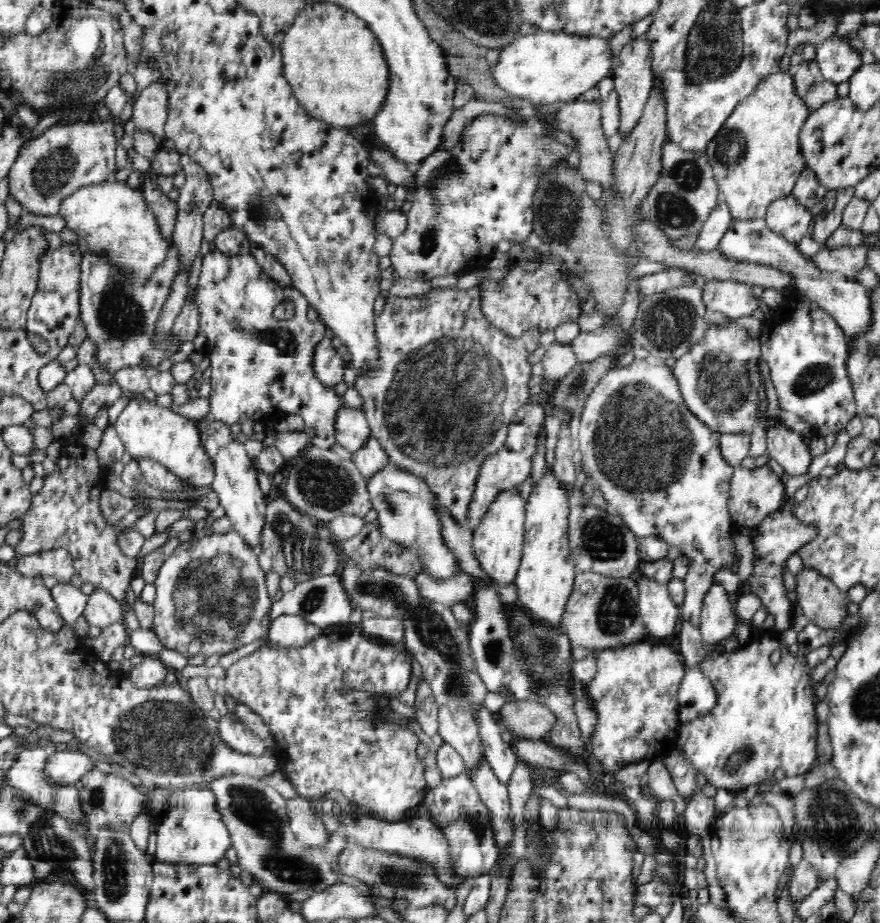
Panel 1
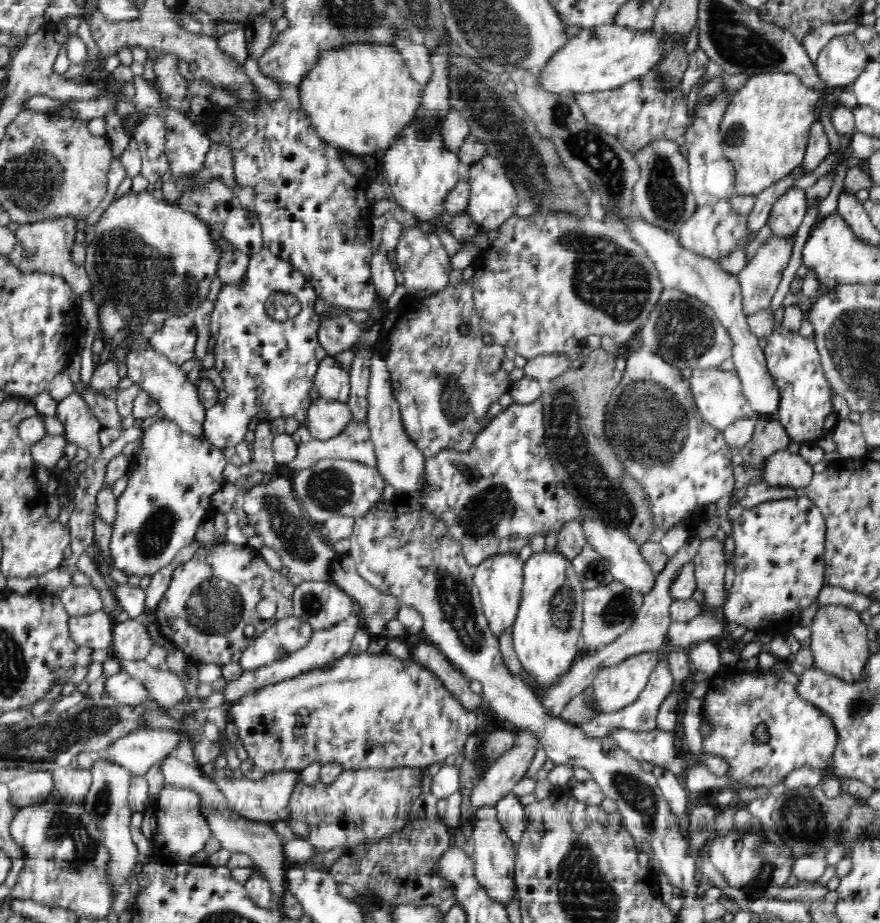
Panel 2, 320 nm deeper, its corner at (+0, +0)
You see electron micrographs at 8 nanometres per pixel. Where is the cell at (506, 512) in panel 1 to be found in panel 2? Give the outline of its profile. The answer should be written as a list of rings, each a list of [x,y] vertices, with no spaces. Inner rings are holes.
[[[502,552],[488,556],[474,567],[474,584],[479,590],[483,612],[497,638],[504,630],[512,629],[517,618],[523,589],[523,566],[519,554]]]

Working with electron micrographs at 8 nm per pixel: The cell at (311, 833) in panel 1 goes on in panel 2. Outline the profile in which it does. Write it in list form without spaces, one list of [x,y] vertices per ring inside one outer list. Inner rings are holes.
[[[289,770],[266,773],[261,779],[252,781],[238,774],[225,777],[220,790],[225,794],[228,806],[236,814],[260,823],[286,821],[289,817],[289,800],[295,786],[295,774]]]

